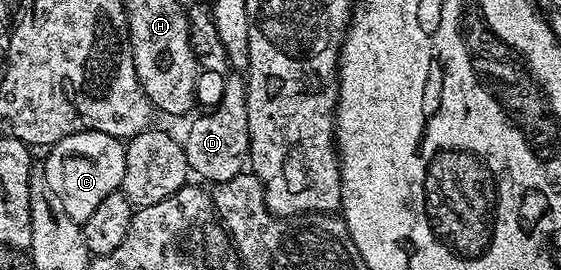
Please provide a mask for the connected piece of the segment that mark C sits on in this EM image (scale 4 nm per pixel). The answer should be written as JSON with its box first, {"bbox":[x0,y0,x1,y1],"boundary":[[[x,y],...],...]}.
{"bbox":[42,131,126,225],"boundary":[[[97,131],[70,133],[70,137],[62,137],[62,141],[47,148],[45,155],[48,156],[42,160],[44,176],[50,189],[58,193],[62,205],[66,205],[66,213],[70,213],[76,223],[83,225],[110,193],[121,190],[123,174],[126,173],[124,149],[121,140],[110,137],[110,133]]]}

